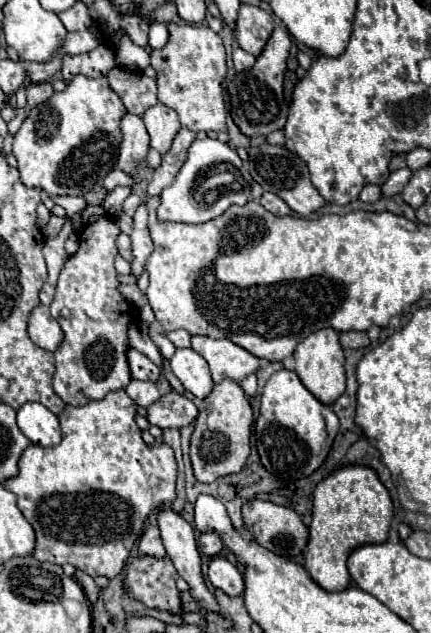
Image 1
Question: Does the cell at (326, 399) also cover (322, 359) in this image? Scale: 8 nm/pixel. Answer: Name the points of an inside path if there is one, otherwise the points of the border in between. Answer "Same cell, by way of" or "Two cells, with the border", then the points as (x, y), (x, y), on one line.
Same cell, by way of (328, 393)

